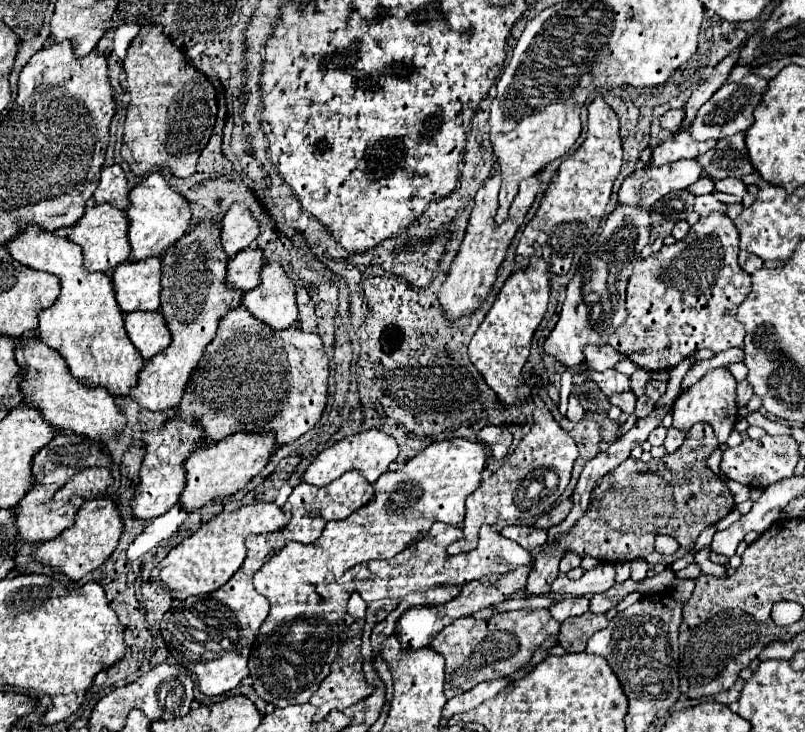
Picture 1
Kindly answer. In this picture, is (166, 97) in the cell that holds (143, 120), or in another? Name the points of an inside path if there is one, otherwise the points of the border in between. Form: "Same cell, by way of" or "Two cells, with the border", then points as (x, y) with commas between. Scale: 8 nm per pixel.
Same cell, by way of (151, 109)

